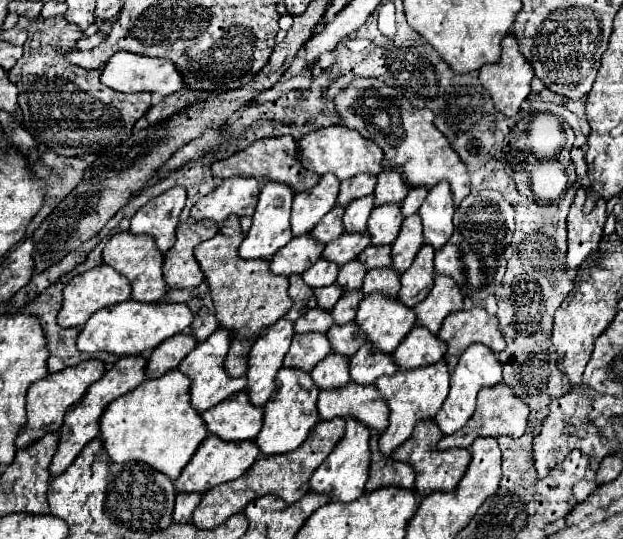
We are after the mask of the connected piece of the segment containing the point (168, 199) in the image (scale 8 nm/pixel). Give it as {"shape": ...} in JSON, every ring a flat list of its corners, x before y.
{"shape":[[171,187,169,191,161,193,159,197,151,199,131,217,131,231,135,235,151,235,161,253,175,243,175,229,179,225,179,213,185,207,185,187]]}

